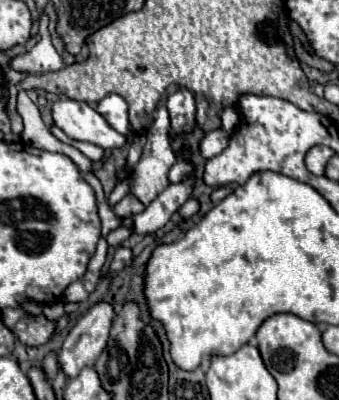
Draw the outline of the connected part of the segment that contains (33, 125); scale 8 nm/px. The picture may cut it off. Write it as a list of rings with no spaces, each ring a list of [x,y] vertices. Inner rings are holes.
[[[24,91],[18,95],[18,113],[24,119],[22,141],[26,141],[26,143],[30,143],[30,145],[34,145],[38,149],[44,149],[44,151],[54,151],[54,153],[68,155],[82,169],[82,173],[92,171],[92,161],[86,155],[82,155],[76,147],[72,147],[68,143],[62,143],[60,139],[56,139],[50,133],[48,125],[40,119],[38,107],[32,103],[32,99]]]

